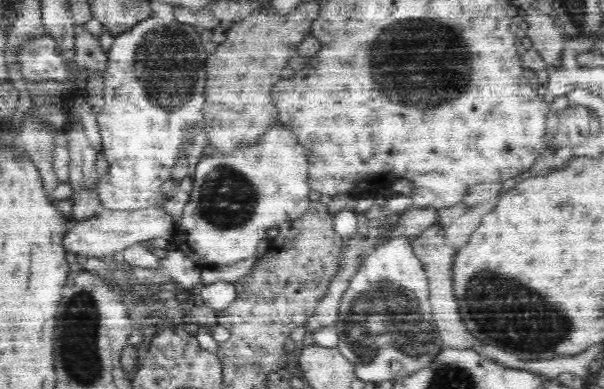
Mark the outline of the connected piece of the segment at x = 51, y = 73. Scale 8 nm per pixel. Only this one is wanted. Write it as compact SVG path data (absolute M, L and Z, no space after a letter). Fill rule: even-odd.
M48 35L41 39L28 43L21 48L22 56L19 55L19 66L22 66L23 76L26 80L42 82L54 78L57 81L66 81L66 65L58 51L54 50L54 42Z

